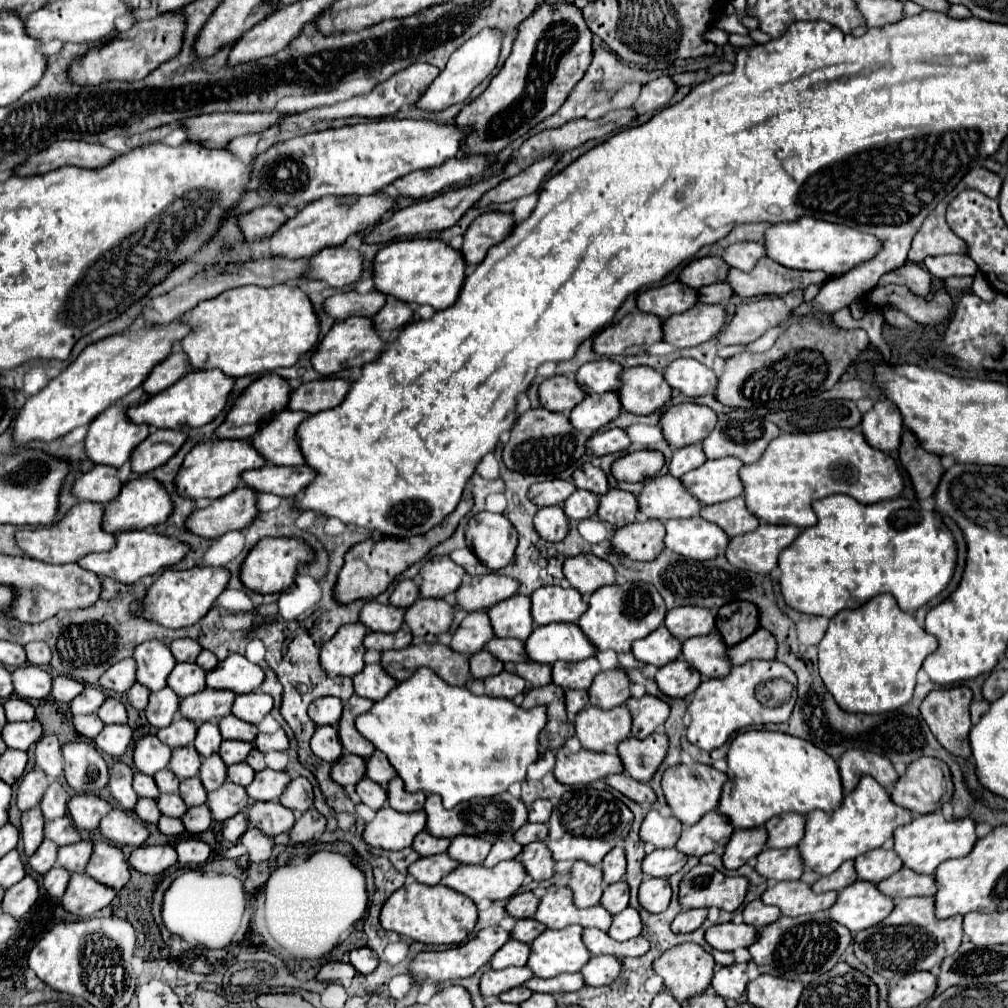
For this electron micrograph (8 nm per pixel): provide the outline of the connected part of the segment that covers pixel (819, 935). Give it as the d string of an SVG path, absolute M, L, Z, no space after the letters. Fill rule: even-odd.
M818 911L800 917L780 917L760 931L758 939L748 947L748 951L760 973L808 985L818 975L828 973L840 961L850 941L852 935L846 927L840 927L840 923L832 921L826 911Z

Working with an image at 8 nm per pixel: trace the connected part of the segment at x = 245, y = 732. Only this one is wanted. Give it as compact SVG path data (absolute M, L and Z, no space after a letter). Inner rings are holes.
M234 715L224 717L218 723L218 729L220 729L222 739L236 739L236 741L250 741L250 743L252 743L254 735L258 733L258 727L252 727L250 723L242 723Z

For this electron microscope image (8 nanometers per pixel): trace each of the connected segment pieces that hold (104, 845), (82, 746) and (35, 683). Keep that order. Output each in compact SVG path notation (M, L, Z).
M108 841L94 843L94 853L88 861L86 873L92 879L96 879L98 883L112 887L116 891L120 891L130 879L130 867L128 867L122 851Z
M84 741L66 743L64 753L64 775L66 783L76 793L98 795L108 783L108 767L98 749Z
M24 665L12 673L14 695L20 699L42 699L50 695L52 677L42 667Z

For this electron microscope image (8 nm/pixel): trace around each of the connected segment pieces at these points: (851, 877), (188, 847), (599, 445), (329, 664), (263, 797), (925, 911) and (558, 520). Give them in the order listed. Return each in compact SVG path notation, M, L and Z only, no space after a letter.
M842 863L842 867L838 871L834 871L832 875L820 877L814 885L812 891L814 893L826 893L826 891L842 891L844 887L848 887L850 883L856 881L856 871L854 871L854 863Z
M198 839L180 841L174 849L178 853L180 865L202 865L210 855L210 847Z
M610 429L610 431L594 433L586 441L586 453L594 457L604 457L608 453L624 451L628 445L630 445L630 439L624 429Z
M350 623L348 627L340 627L340 631L322 645L320 649L320 665L328 675L344 675L354 677L364 669L364 645L362 639L368 629L362 623Z
M264 769L256 773L254 781L246 787L246 791L256 801L272 801L272 799L278 799L280 793L284 793L284 787L288 783L290 783L290 777L286 771Z
M932 897L900 899L884 921L854 935L854 955L870 971L892 983L914 971L932 971L960 947L962 937L962 917L936 919L932 911Z
M544 507L534 515L534 529L544 541L562 541L568 535L568 519L562 507Z

